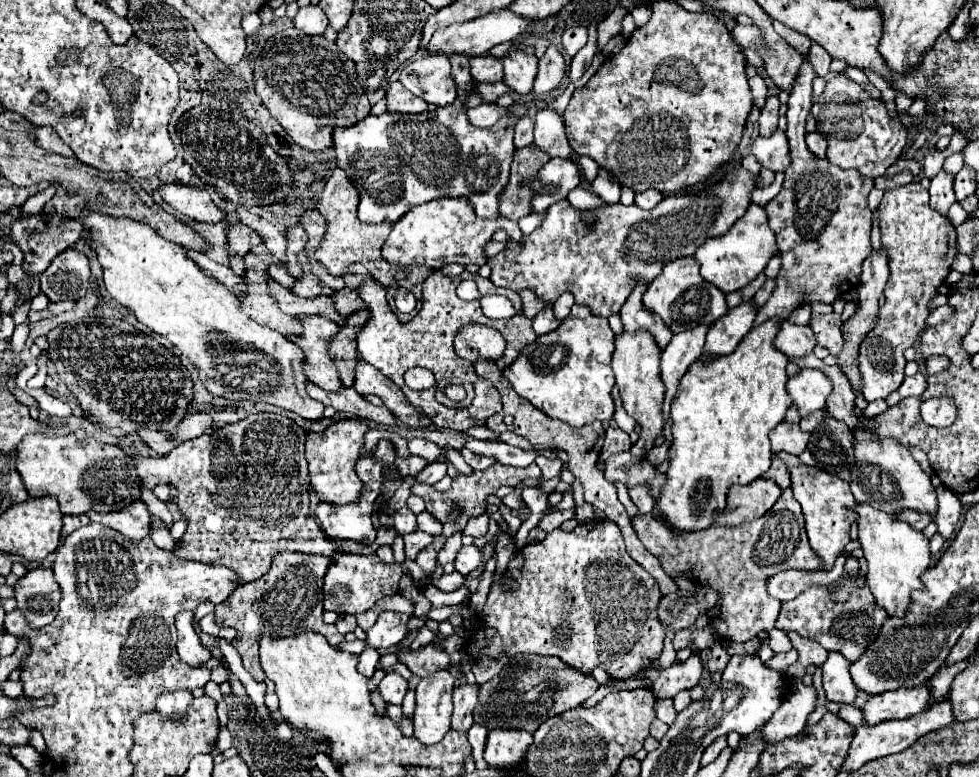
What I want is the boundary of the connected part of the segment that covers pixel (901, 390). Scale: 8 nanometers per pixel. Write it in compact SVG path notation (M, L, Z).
M916 373L914 377L906 377L904 383L886 399L890 405L896 405L900 403L902 399L910 397L910 395L922 395L928 387L928 381L926 381L926 375L924 373Z

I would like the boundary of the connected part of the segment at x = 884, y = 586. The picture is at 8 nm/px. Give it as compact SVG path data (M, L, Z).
M856 503L852 511L858 515L858 541L868 563L866 583L888 615L904 615L910 603L910 591L920 587L920 575L930 567L930 539L910 527L910 523L900 521L894 513L874 509L868 503Z

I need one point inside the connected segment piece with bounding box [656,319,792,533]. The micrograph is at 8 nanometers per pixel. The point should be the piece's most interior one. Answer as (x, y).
(725, 407)

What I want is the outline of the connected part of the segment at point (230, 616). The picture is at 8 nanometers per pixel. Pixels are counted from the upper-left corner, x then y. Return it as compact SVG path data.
M278 553L274 555L274 563L266 575L260 579L242 585L232 599L214 607L216 625L218 627L234 627L238 631L238 639L234 647L242 655L242 663L246 671L258 681L266 681L258 661L258 635L294 635L300 629L310 629L328 639L332 647L338 647L344 641L344 635L338 633L334 625L326 625L322 621L322 583L328 567L334 559L326 559L320 555L298 555L298 553Z

